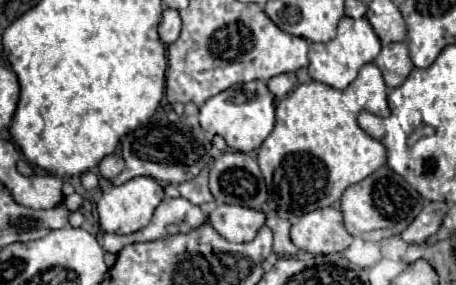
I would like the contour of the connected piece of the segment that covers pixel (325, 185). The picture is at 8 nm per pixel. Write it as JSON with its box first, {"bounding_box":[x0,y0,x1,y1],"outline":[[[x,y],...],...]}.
{"bounding_box":[258,64,390,222],"outline":[[[374,64],[362,66],[358,78],[344,90],[334,90],[322,82],[298,84],[286,98],[276,104],[276,126],[258,150],[258,164],[268,186],[268,206],[276,210],[280,218],[296,222],[306,212],[334,206],[348,186],[364,180],[386,164],[386,148],[368,136],[356,122],[360,110],[382,116],[390,114],[386,84],[382,72]]]}

